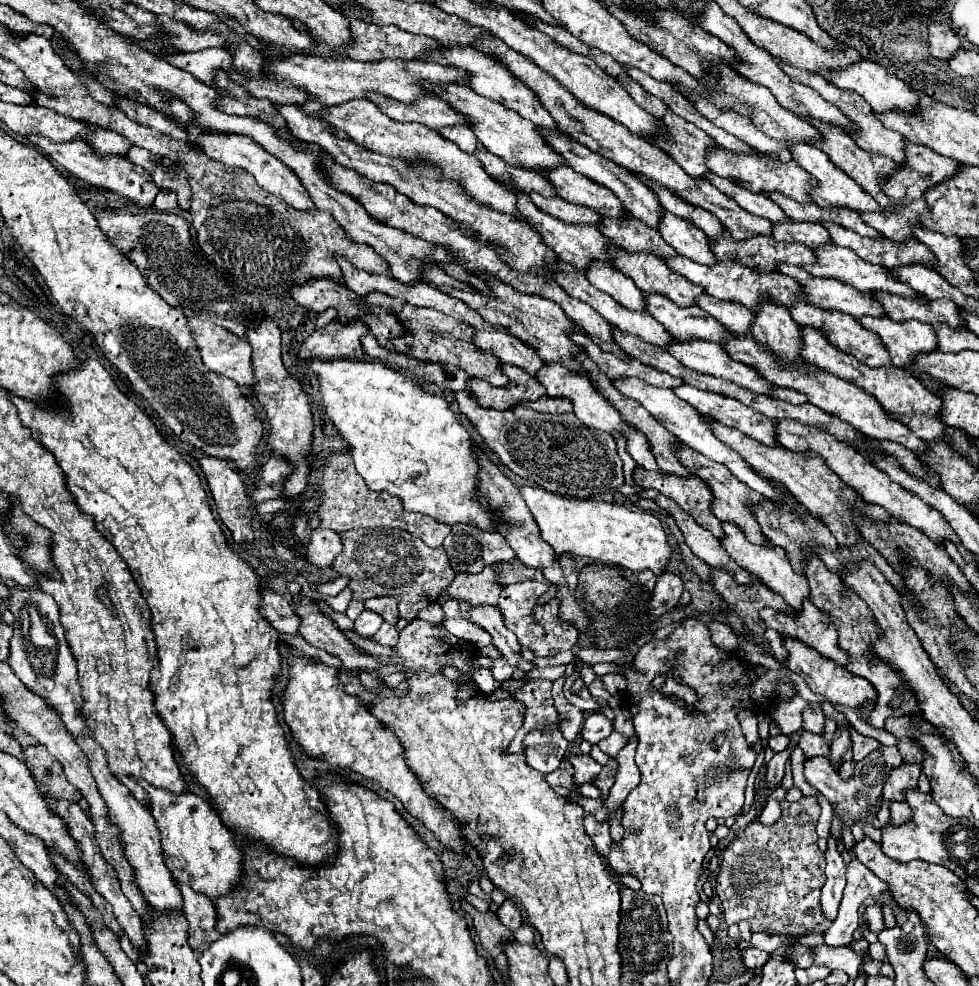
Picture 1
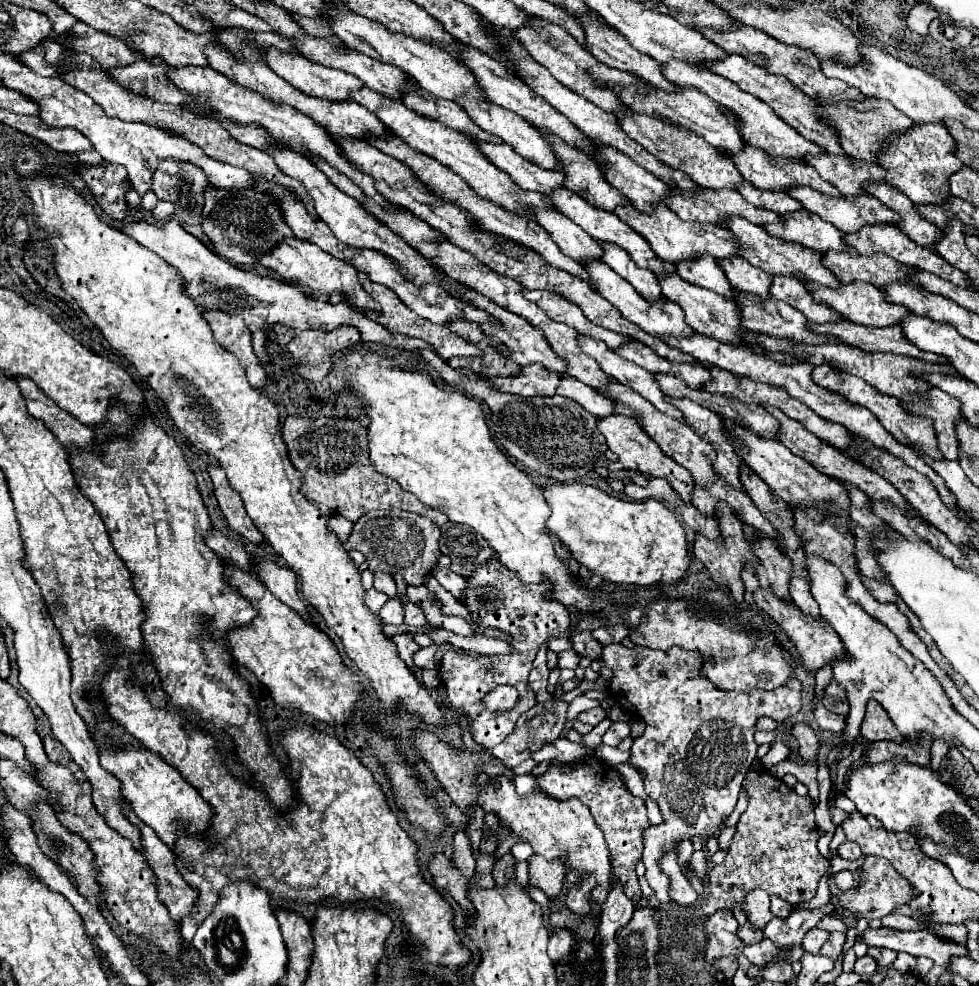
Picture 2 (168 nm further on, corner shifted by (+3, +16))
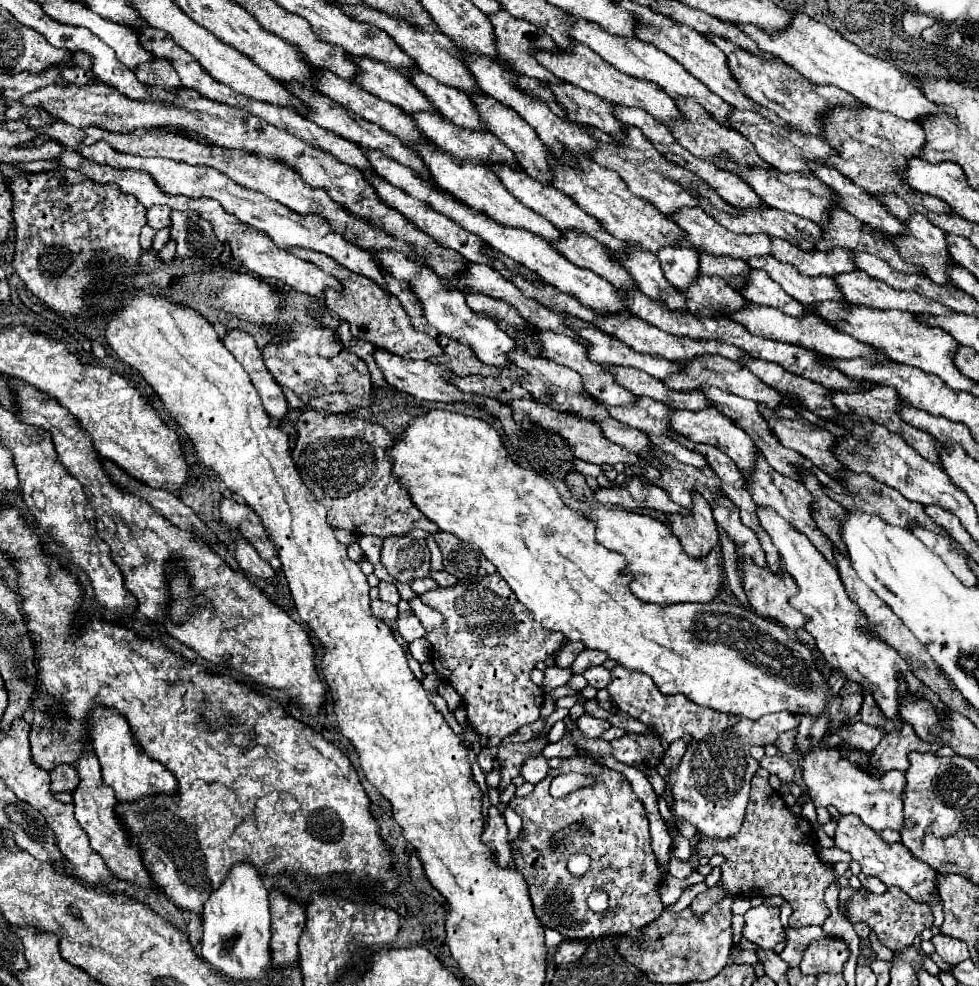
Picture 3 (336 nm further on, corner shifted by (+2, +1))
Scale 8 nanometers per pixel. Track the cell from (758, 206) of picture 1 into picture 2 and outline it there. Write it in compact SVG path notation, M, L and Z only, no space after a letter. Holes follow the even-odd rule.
M636 112L630 114L630 116L624 116L620 120L620 126L630 138L634 138L638 144L642 144L660 162L688 174L702 188L738 190L738 186L744 182L742 174L738 172L738 168L734 168L734 164L732 164L732 160L728 156L720 154L716 148L710 148L710 144L706 144L706 140L698 140L698 136L694 136L692 132L686 134L684 130L680 130L680 128L676 128L672 124L666 124L666 122L662 122L662 120L654 118L654 116L636 114Z

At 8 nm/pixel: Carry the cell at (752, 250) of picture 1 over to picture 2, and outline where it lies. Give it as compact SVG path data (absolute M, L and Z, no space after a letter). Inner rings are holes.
M702 190L702 196L698 194L696 198L682 198L676 192L670 192L666 204L682 220L690 222L726 224L732 216L744 218L758 226L782 222L782 218L776 212L752 206L740 196L740 192L734 190Z

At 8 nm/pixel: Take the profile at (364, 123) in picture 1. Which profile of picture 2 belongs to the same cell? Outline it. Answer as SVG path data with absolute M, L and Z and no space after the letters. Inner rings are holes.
M270 48L266 52L266 64L284 80L288 80L292 86L296 86L300 92L314 96L314 98L324 98L324 100L350 100L350 94L358 92L364 88L362 80L358 80L356 76L350 76L342 70L336 68L326 68L322 64L314 64L308 58L302 58L298 54L282 54L282 52L274 52L274 48Z

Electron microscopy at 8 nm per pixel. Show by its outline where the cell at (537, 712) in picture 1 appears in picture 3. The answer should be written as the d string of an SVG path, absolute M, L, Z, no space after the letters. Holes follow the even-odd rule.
M499 573L447 589L437 587L419 595L419 599L445 619L443 627L425 635L433 645L431 663L461 695L473 728L480 735L507 737L519 727L537 721L545 693L531 683L529 673L537 661L553 655L565 637L541 627L531 611L515 599Z

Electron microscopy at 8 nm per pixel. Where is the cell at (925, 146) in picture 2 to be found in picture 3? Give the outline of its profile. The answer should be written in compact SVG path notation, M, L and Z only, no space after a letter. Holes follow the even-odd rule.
M829 107L821 115L821 123L825 123L823 137L831 145L831 155L821 159L823 165L833 165L873 195L905 195L913 191L907 183L903 183L901 175L907 169L907 157L917 157L925 143L925 133L919 123L903 121L871 107Z

